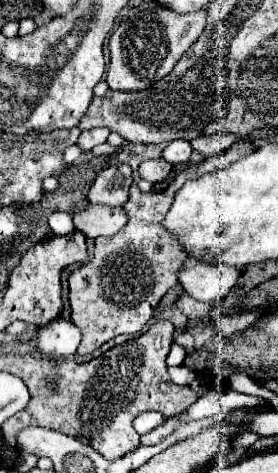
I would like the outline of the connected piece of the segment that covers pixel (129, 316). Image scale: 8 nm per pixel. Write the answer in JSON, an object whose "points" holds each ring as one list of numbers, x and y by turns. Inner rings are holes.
{"points":[[180,172,176,182,164,192,142,194,134,184,130,198,122,206,128,214,128,224,114,236,100,236,94,242,94,258,84,266,76,268,70,282,70,306,72,322,82,330,82,342,78,356,88,356,98,350,104,342,120,334,136,334,154,316,154,308,162,296,178,282,176,274,186,258,186,250,174,234,162,228,162,222,172,206,174,194,188,180,188,172]]}

